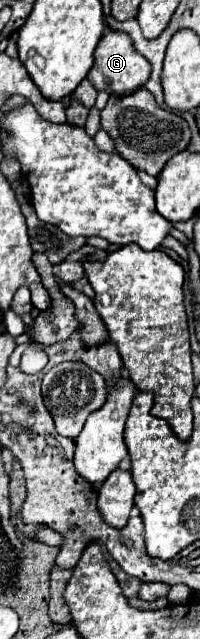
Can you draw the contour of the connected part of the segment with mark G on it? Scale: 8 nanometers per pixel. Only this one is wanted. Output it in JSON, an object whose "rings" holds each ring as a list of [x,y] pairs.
{"rings":[[[107,31],[95,49],[95,63],[87,73],[87,79],[97,91],[107,91],[109,95],[125,95],[131,89],[143,87],[149,79],[149,73],[151,63],[147,63],[147,59],[135,51],[129,35],[121,31]]]}

